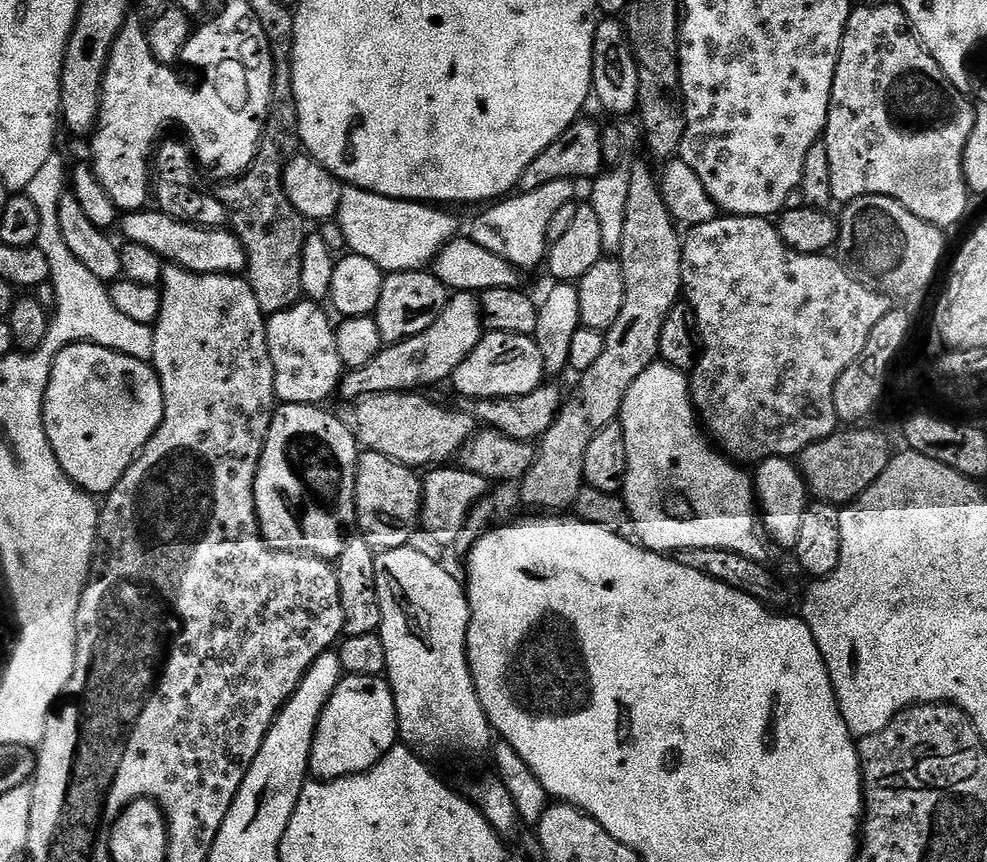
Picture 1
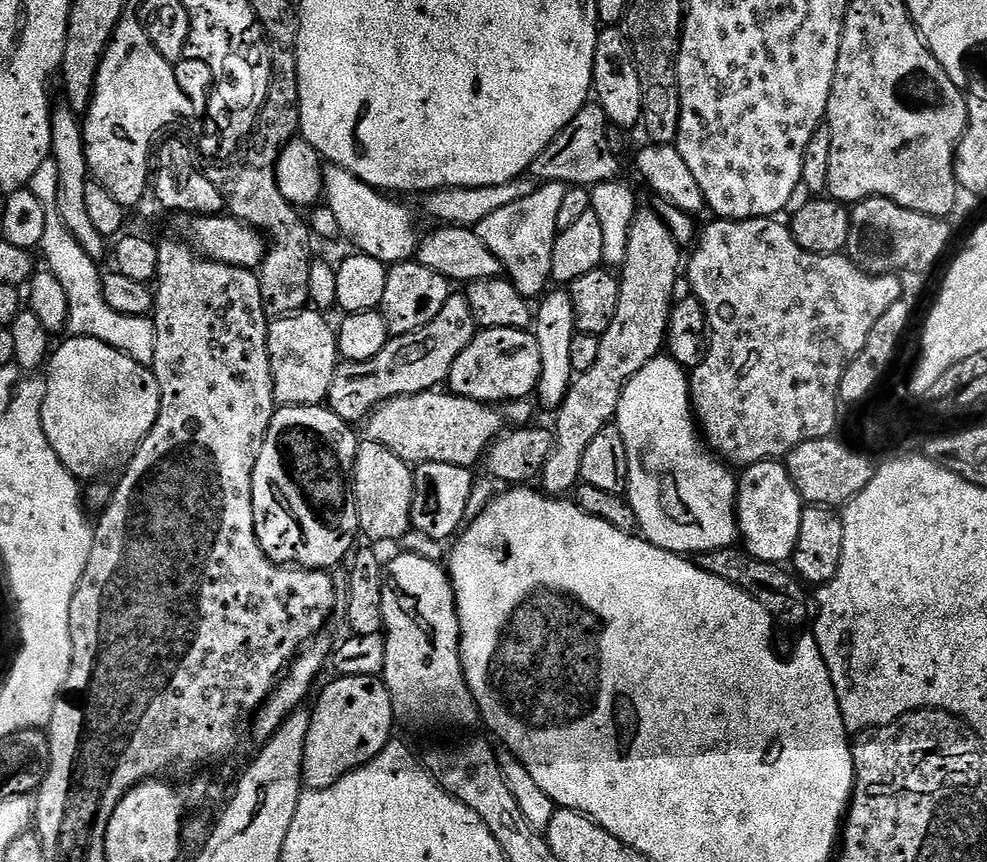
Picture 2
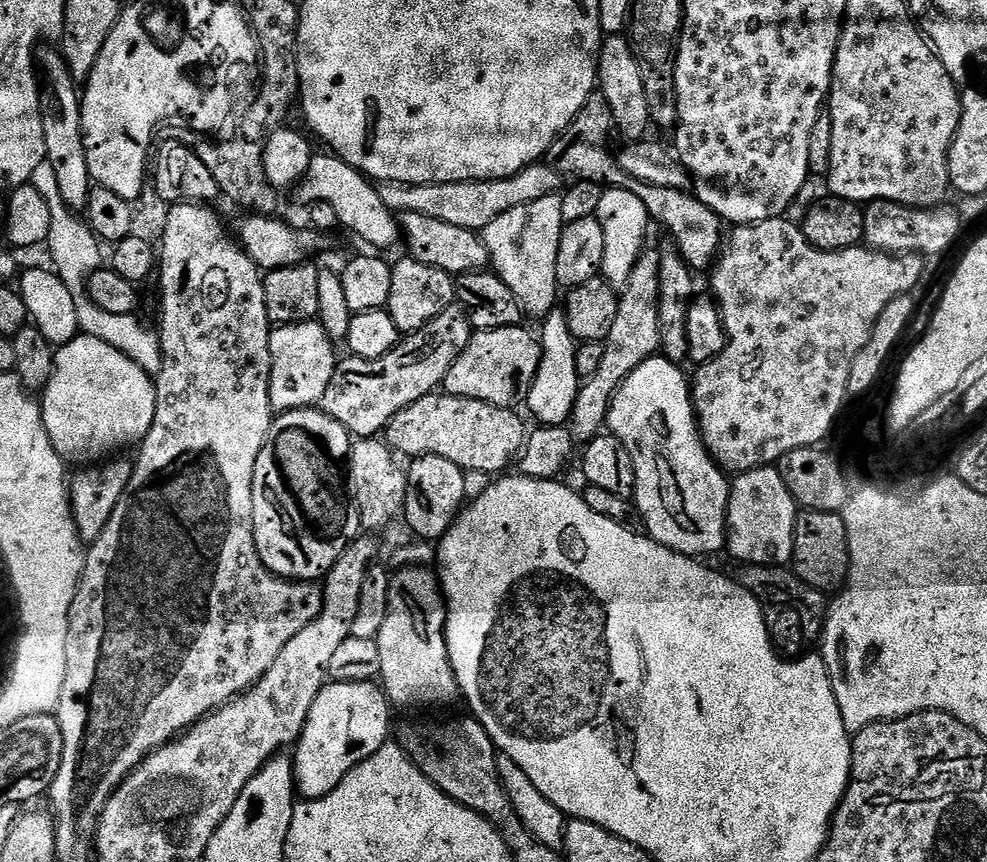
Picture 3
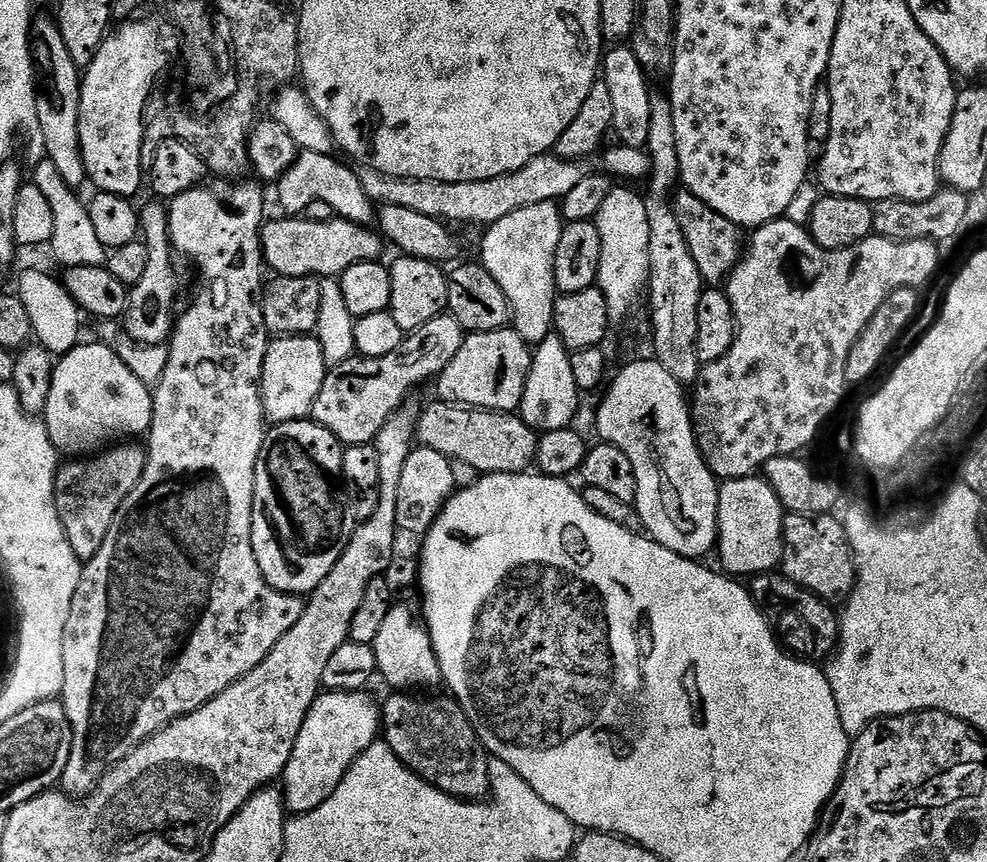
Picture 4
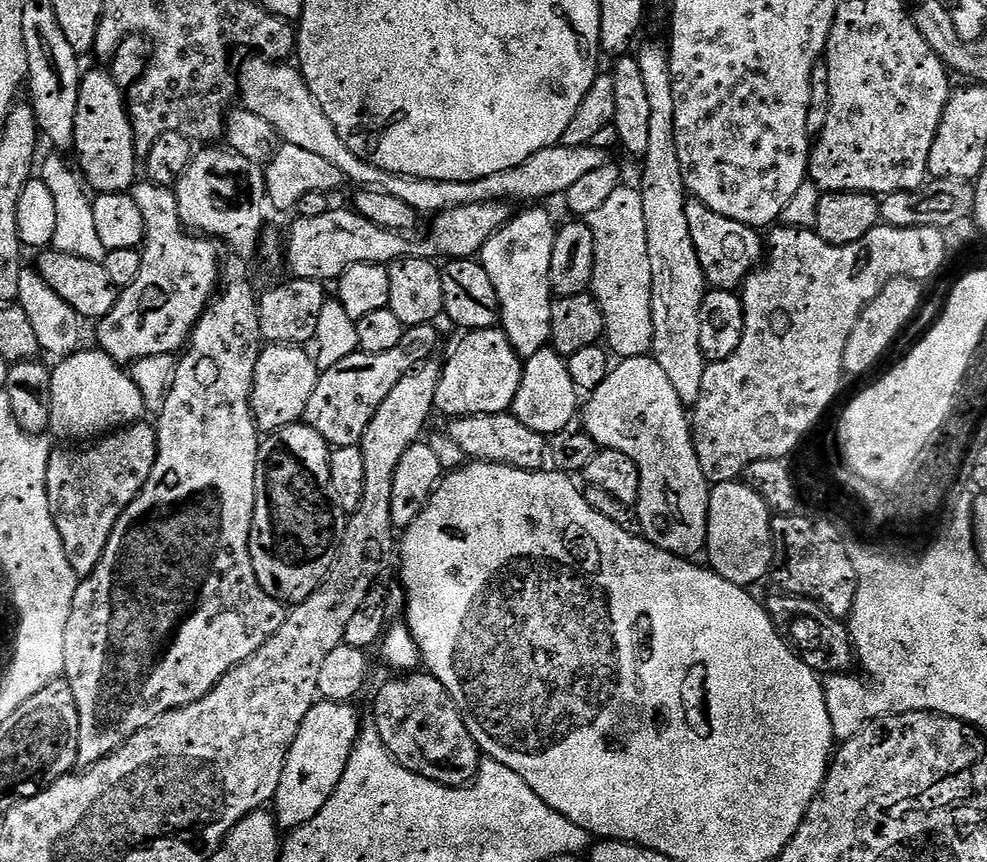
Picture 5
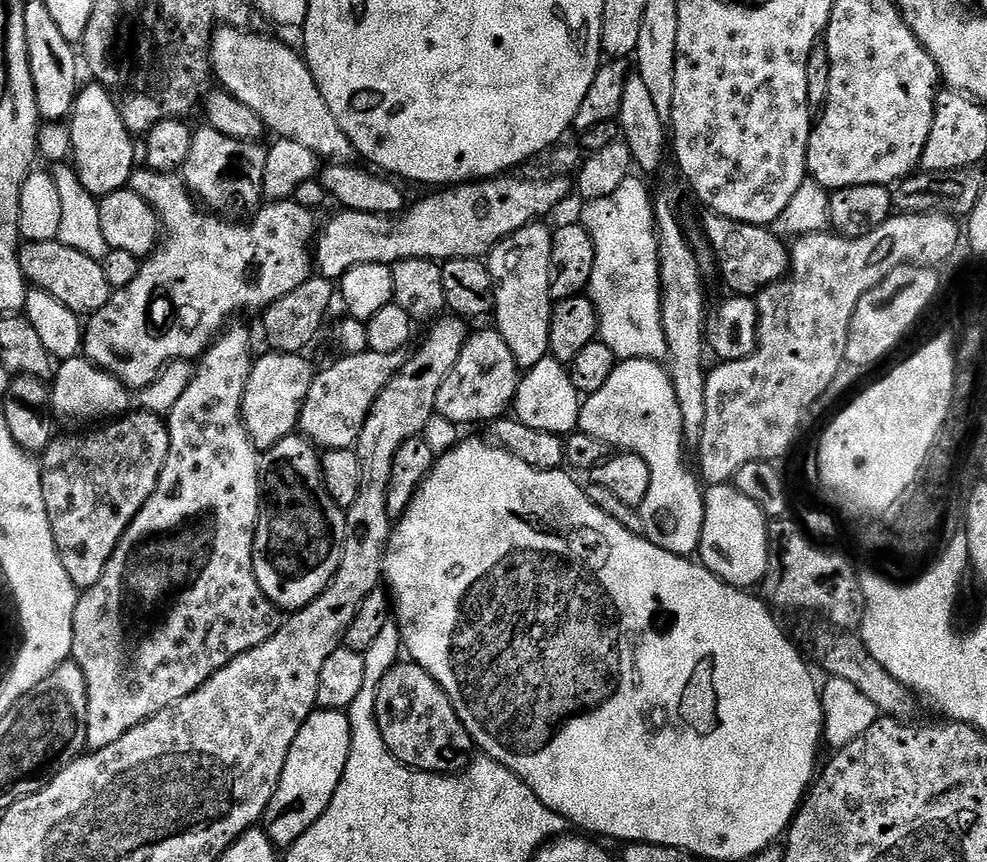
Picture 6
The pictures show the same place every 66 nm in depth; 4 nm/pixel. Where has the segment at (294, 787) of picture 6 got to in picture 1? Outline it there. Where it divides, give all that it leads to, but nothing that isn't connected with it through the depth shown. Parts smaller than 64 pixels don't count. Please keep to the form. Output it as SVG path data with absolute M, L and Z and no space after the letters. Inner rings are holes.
M345 675L339 686L330 694L330 702L320 715L320 721L314 734L314 746L310 754L310 772L317 780L337 780L347 776L363 776L379 760L388 755L391 748L397 747L396 707L394 694L384 676Z

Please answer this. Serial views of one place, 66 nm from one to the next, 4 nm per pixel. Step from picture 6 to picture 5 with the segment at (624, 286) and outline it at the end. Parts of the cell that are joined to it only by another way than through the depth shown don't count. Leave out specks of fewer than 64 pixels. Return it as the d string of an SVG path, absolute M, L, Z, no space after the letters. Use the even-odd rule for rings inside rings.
M621 186L610 194L610 199L586 217L586 223L594 234L594 278L591 295L600 303L604 315L606 344L617 357L646 356L652 350L652 279L650 278L650 249L646 246L646 217L642 210L642 194L639 187Z

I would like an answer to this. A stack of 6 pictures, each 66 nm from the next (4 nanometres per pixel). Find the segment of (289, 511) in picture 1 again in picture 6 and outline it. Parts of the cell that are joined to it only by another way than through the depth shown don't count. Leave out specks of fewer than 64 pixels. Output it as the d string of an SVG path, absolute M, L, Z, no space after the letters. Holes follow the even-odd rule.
M293 434L282 438L282 442L278 442L273 448L267 449L260 456L260 517L256 523L256 537L254 538L254 554L252 557L254 558L254 574L258 578L258 586L262 590L262 594L266 594L269 602L284 614L299 612L301 608L304 608L310 602L314 602L314 598L318 598L318 594L322 594L326 590L326 586L330 586L330 582L338 570L338 562L342 562L342 542L345 538L346 512L345 509L336 505L336 499L330 495L328 487L324 485L324 475L320 469L320 456L316 445L305 436Z

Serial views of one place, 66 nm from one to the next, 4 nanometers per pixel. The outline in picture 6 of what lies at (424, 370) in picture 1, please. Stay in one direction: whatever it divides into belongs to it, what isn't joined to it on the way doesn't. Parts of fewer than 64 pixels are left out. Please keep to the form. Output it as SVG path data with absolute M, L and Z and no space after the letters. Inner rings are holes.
M364 351L362 353L353 352L344 354L341 360L333 362L329 368L324 368L315 373L310 386L310 394L306 394L306 402L300 411L300 423L298 425L299 435L305 436L316 445L317 449L342 450L343 448L355 449L356 439L360 437L362 426L382 390L392 381L394 373L399 372L401 364L406 356L404 352L394 354L378 354L377 352Z

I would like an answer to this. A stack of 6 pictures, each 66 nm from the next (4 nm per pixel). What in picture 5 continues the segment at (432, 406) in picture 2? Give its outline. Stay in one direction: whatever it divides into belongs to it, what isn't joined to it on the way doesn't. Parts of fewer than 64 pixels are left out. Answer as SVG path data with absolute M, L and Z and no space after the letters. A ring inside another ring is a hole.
M511 411L502 414L474 414L458 416L446 428L449 438L464 451L465 457L476 462L505 464L527 472L541 471L550 460L550 440L530 426L522 426Z

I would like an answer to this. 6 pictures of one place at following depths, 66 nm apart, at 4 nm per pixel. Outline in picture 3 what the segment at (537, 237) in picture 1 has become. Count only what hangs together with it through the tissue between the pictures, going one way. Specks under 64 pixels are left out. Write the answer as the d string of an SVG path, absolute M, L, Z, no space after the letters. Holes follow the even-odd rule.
M557 194L506 210L502 218L494 218L490 226L482 229L491 271L510 286L510 294L518 298L518 306L527 319L529 316L536 322L542 322L557 307L558 242L562 242L564 225L562 195Z

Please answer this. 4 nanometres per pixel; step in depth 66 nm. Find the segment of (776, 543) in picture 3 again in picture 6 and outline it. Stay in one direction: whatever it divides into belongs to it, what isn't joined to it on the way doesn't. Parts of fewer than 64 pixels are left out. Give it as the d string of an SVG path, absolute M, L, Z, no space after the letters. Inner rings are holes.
M731 483L711 485L704 493L704 521L698 553L699 563L725 584L752 590L768 569L769 517Z

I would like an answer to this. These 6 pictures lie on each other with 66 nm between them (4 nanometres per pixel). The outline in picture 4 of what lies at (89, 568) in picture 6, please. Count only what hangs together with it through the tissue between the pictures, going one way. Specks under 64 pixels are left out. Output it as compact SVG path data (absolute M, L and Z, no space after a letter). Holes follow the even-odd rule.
M120 442L83 458L69 459L64 462L68 464L61 463L57 467L58 518L62 518L62 530L66 530L70 550L74 550L74 554L82 562L94 558L102 542L106 542L106 534L110 530L110 522L114 522L114 514L118 514L122 502L126 502L130 490L138 486L147 461L148 450L143 443Z

